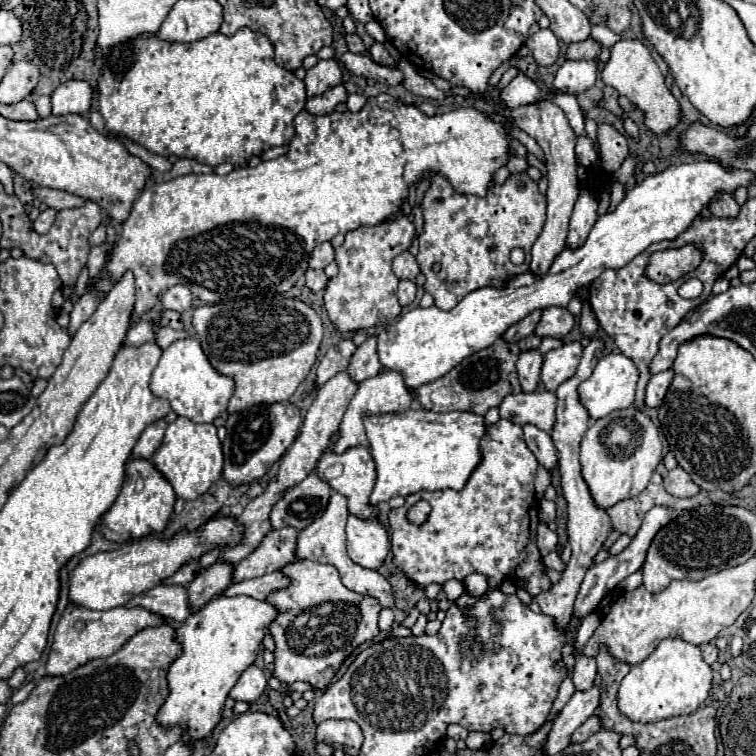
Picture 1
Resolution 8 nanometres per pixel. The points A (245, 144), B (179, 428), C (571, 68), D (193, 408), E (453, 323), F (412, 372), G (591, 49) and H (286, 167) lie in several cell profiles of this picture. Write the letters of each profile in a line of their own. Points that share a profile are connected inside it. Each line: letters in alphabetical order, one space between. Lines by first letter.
A
B
C
D
E F
G
H

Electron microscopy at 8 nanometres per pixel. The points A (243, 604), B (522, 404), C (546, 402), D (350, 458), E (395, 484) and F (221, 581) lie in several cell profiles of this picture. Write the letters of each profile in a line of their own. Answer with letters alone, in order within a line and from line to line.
A
B C
D
E
F

